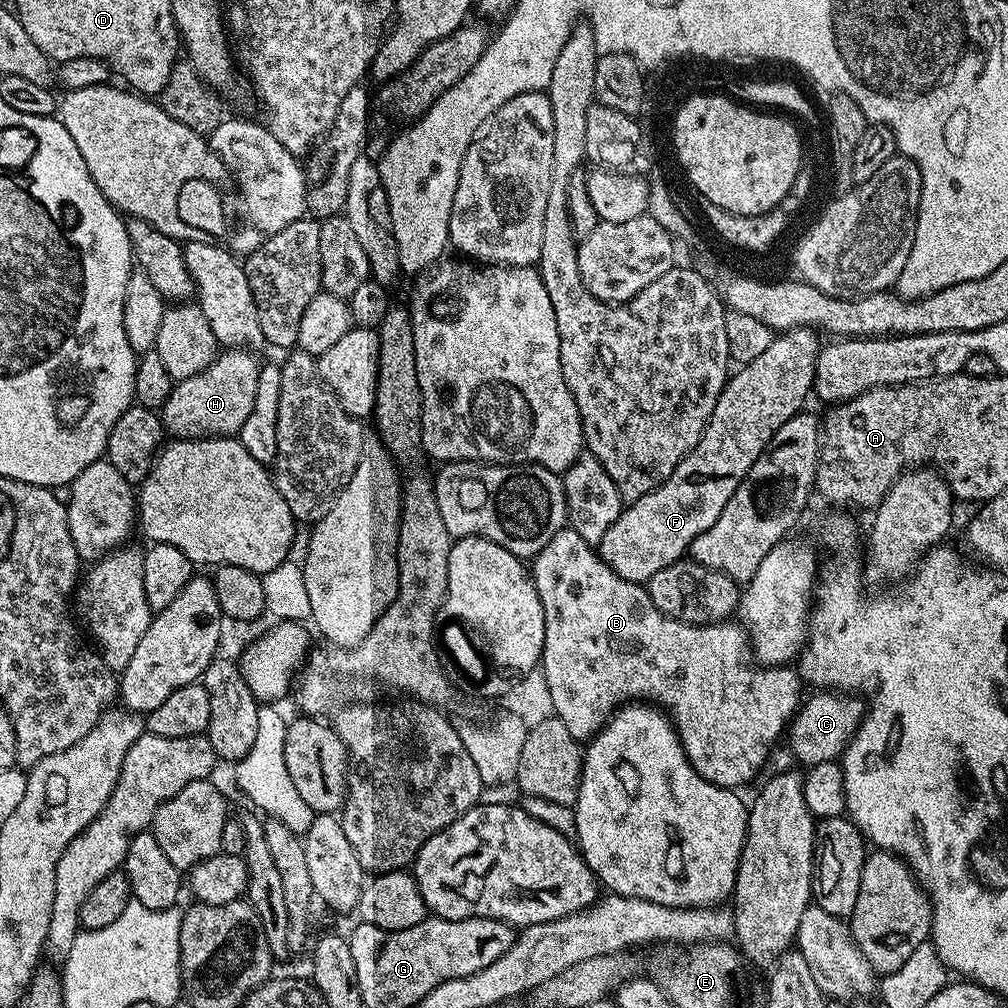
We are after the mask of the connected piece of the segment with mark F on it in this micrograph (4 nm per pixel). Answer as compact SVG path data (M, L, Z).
M790 328L787 332L773 335L770 346L766 346L766 350L762 350L762 354L758 354L758 358L754 358L749 364L737 367L729 375L728 383L724 385L722 394L710 414L708 425L704 428L704 433L698 442L698 446L694 446L694 450L690 450L690 454L686 454L686 458L682 458L682 462L678 462L674 474L670 474L670 478L666 478L664 484L657 486L650 494L631 501L624 511L620 513L618 522L614 522L614 526L610 526L610 530L606 530L606 535L603 536L602 542L598 545L598 551L600 559L604 561L606 566L610 566L610 570L614 570L614 574L618 574L635 584L644 584L651 576L658 574L658 570L662 570L674 562L685 559L687 550L694 542L694 538L698 538L698 534L702 534L702 530L710 530L710 526L714 526L714 522L718 522L718 514L722 514L723 508L726 507L726 502L730 502L730 498L734 498L734 490L738 490L738 486L750 474L754 462L758 462L760 455L770 447L774 434L778 434L778 430L782 430L784 423L805 407L804 399L807 396L811 397L813 395L816 383L816 363L820 357L820 349L822 347L822 340L819 340L819 338L821 339L813 329Z

